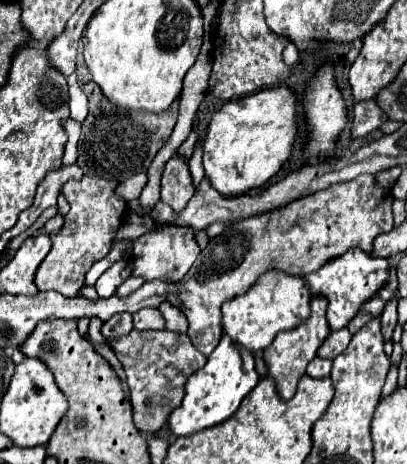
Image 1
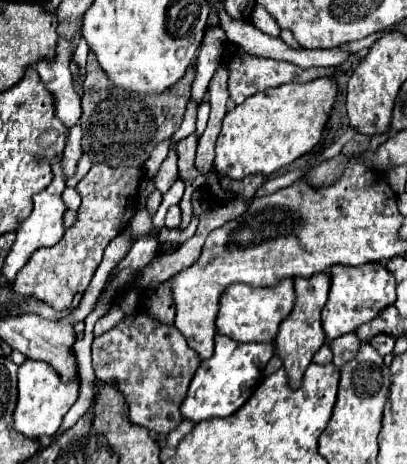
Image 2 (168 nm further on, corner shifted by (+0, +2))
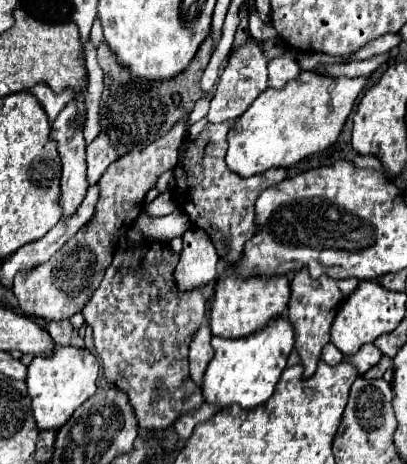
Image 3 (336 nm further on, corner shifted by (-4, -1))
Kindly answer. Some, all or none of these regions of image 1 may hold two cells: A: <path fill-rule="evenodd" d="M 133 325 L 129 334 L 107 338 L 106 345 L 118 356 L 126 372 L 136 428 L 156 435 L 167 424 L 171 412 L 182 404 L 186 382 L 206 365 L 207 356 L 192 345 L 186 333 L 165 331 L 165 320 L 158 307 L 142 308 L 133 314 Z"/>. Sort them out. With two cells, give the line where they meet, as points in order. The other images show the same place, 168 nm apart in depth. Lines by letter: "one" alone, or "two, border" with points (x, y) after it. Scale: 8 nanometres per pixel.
A: two, border (134, 328), (149, 330), (164, 331)

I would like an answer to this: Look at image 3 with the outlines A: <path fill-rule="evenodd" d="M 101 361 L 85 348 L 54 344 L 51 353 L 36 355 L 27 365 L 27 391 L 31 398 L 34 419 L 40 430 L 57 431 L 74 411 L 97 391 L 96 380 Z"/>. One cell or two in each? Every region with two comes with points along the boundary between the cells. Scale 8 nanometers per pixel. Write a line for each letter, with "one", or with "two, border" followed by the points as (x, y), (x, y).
A: one

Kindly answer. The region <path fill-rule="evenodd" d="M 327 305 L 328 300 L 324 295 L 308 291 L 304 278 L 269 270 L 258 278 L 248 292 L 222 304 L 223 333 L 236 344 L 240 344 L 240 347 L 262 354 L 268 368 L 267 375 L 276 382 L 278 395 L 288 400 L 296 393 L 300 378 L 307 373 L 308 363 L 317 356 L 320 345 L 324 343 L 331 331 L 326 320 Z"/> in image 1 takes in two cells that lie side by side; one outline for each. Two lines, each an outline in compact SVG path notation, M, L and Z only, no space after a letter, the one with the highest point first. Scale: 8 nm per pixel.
M269 270L258 278L248 292L222 304L223 333L240 347L261 353L280 332L291 331L308 319L310 299L311 291L306 288L304 278Z
M311 293L308 319L291 331L280 332L275 336L275 340L270 343L270 346L261 352L267 364L267 375L274 379L278 395L284 400L294 396L300 378L307 373L308 363L317 356L320 345L324 343L331 331L326 320L327 305L328 300L324 295Z

